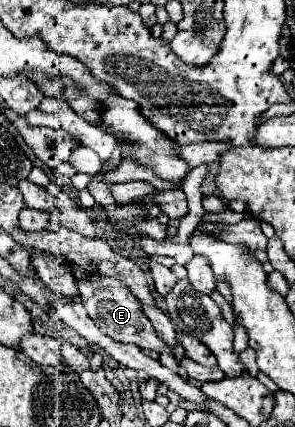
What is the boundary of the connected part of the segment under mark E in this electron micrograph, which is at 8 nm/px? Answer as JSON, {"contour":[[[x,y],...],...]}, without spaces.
{"contour":[[[87,271],[87,273],[105,285],[102,289],[99,289],[99,287],[91,287],[91,285],[79,285],[79,293],[81,293],[81,299],[83,299],[85,311],[95,321],[95,325],[105,335],[109,335],[111,339],[115,339],[119,343],[133,343],[133,345],[137,345],[141,349],[149,349],[149,351],[163,353],[163,339],[155,333],[151,321],[143,313],[143,305],[129,291],[129,287],[114,278],[102,279],[93,272]]]}

